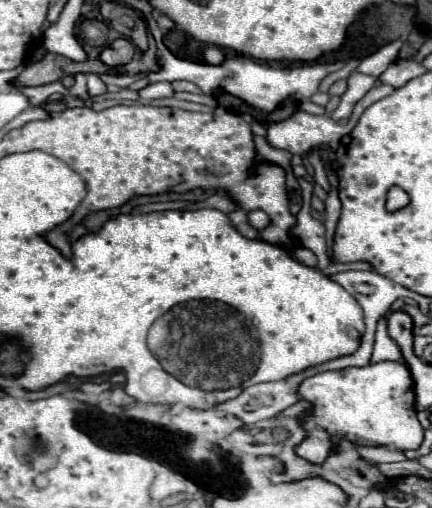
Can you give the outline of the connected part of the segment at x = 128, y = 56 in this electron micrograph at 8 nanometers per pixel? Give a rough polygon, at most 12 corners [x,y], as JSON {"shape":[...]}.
{"shape":[[121,37],[103,48],[99,58],[121,67],[135,55],[135,45]]}

